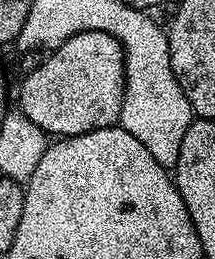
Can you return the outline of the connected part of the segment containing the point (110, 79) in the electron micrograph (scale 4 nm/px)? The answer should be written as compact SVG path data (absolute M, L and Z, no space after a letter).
M80 30L68 38L39 68L34 68L22 80L17 107L38 128L39 133L51 132L51 137L65 138L88 134L92 130L113 128L118 124L122 96L126 92L126 56L120 42L107 32Z

